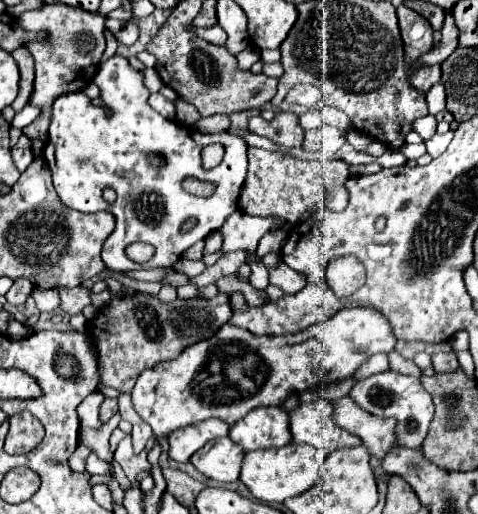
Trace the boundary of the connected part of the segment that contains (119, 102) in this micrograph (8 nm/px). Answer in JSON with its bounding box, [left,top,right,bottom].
[49,55,247,273]

